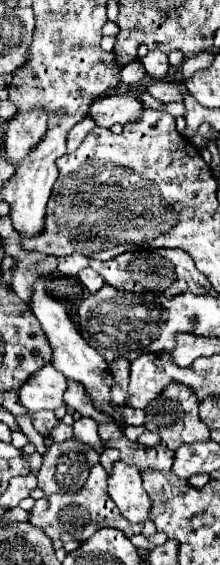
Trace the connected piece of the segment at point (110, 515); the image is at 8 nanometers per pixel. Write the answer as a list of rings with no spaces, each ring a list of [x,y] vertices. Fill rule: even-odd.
[[[94,467],[90,471],[90,481],[86,481],[84,489],[80,489],[78,493],[68,495],[50,495],[50,497],[42,497],[40,501],[36,501],[34,509],[30,511],[30,523],[38,525],[40,529],[44,529],[44,533],[56,541],[86,541],[94,531],[104,527],[111,527],[121,530],[128,537],[142,533],[144,525],[131,525],[131,523],[120,513],[115,503],[107,493],[108,473],[104,471],[104,467]]]

